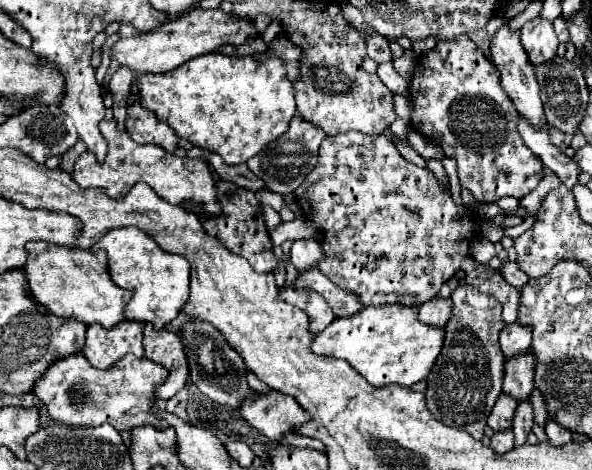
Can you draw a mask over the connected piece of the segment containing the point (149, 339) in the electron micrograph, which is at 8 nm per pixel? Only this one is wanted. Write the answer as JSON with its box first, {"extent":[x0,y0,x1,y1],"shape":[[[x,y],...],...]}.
{"extent":[144,324,188,400],"shape":[[[152,324],[144,326],[144,350],[146,358],[168,368],[170,378],[160,386],[160,396],[156,400],[170,400],[188,378],[188,362],[184,356],[184,346],[178,334],[170,330],[154,330]]]}

